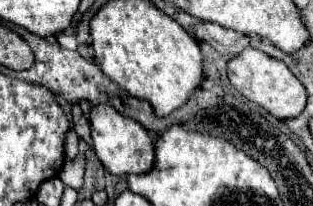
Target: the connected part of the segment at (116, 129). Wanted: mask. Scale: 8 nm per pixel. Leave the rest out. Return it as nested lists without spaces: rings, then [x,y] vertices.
[[[91,105],[89,113],[89,127],[91,127],[91,139],[93,139],[93,149],[99,161],[105,165],[105,169],[113,175],[129,175],[129,173],[143,173],[151,169],[153,165],[153,139],[149,133],[133,121],[131,117],[121,115],[115,107],[111,105]]]

